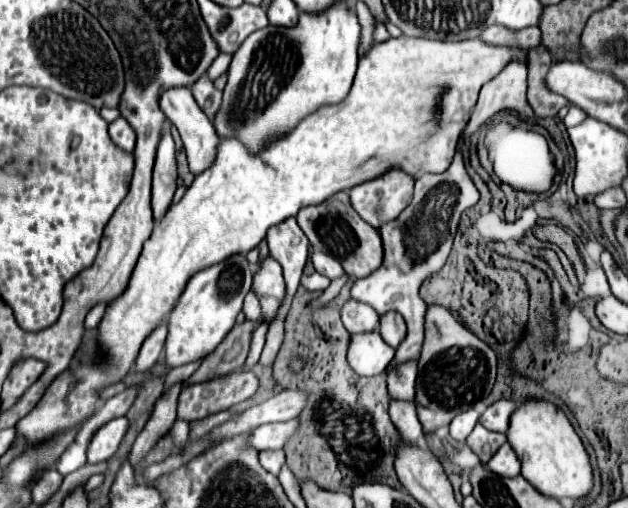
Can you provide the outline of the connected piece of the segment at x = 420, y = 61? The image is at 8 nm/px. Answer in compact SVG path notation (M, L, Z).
M416 37L388 39L384 43L374 43L360 57L354 85L344 101L316 109L290 133L272 139L260 153L250 153L238 137L222 139L212 167L196 175L182 201L166 211L166 215L158 221L158 227L154 227L152 237L144 243L142 255L130 277L128 291L108 305L106 315L100 321L100 343L108 355L108 365L78 365L74 371L64 371L56 377L42 401L18 421L18 435L26 439L26 445L32 445L34 441L44 441L92 415L98 401L96 393L102 387L120 381L128 373L136 361L142 341L152 329L156 329L164 315L174 309L186 281L196 271L220 263L234 253L248 253L266 237L266 231L272 225L278 225L288 217L296 217L302 207L318 205L338 191L350 191L364 181L372 181L388 173L388 169L402 169L414 179L424 173L444 173L452 163L458 137L470 119L480 87L514 59L528 59L528 49L518 51L510 47L494 47L480 39L458 43Z

